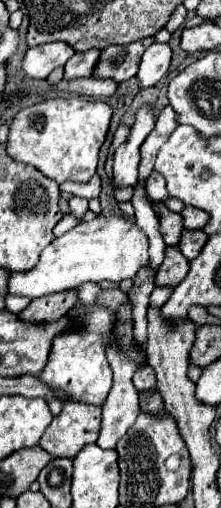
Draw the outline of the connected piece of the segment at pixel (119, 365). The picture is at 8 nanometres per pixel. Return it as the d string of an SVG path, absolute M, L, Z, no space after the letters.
M111 349L107 359L113 369L113 387L107 401L103 403L103 419L97 445L103 449L115 449L117 439L127 433L127 429L141 413L141 407L137 405L139 391L131 383L131 377L139 365L131 363L131 359L127 359L121 349Z

